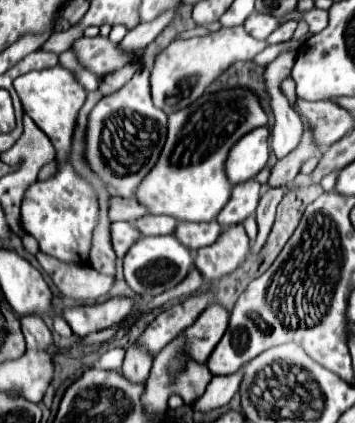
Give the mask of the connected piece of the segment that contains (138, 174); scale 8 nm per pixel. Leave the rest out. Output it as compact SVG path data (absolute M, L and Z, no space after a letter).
M143 67L127 85L103 97L89 113L85 129L85 161L89 169L103 181L107 193L133 197L137 185L157 163L165 137L167 115L153 105L149 93L149 71Z

